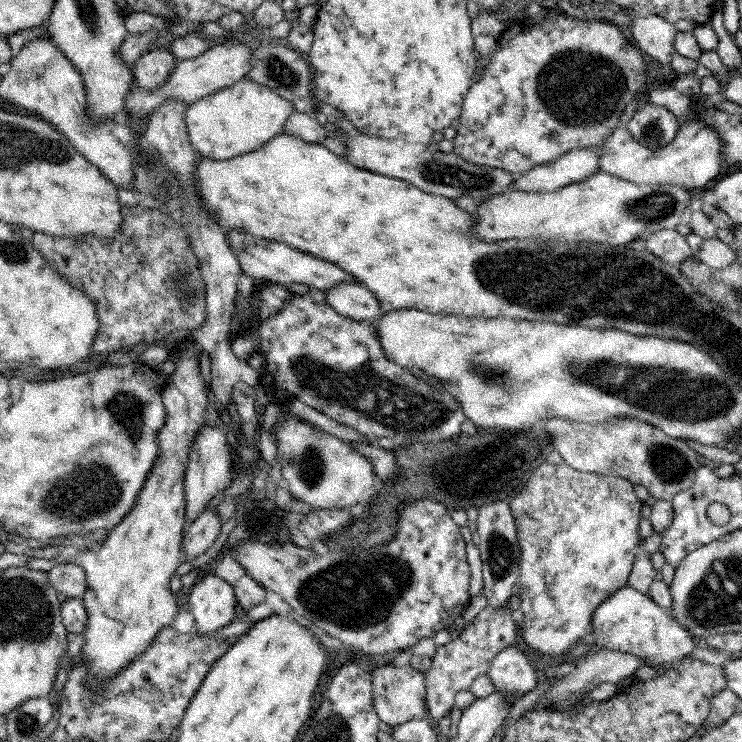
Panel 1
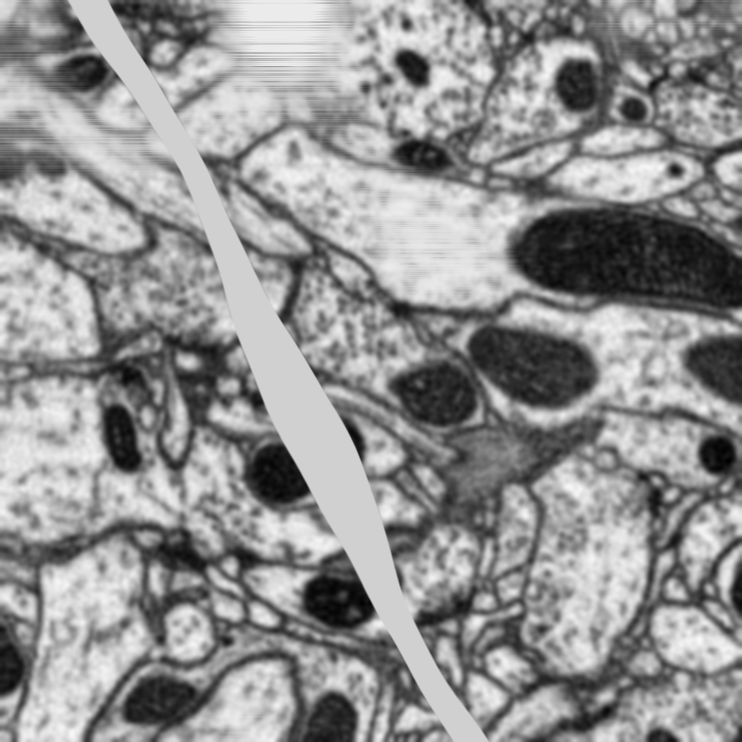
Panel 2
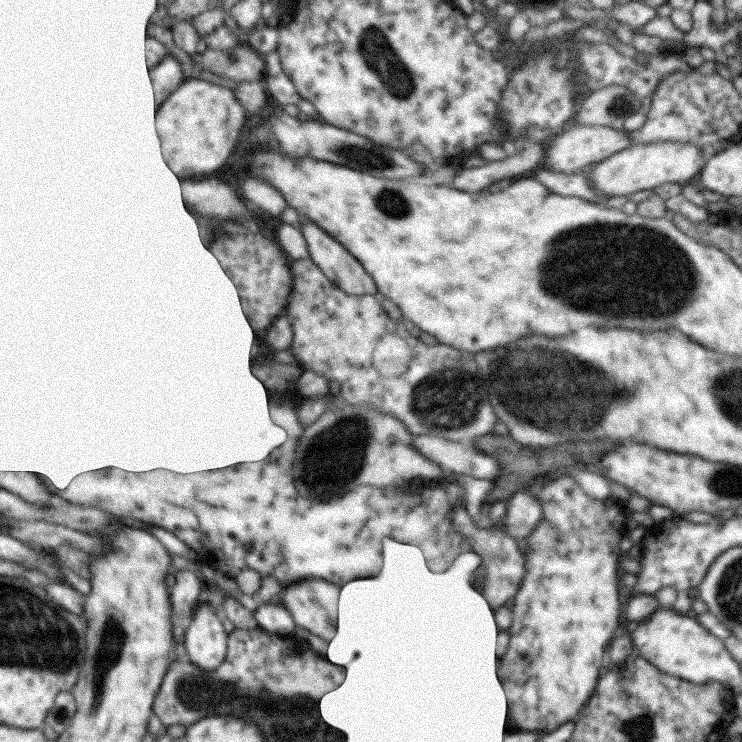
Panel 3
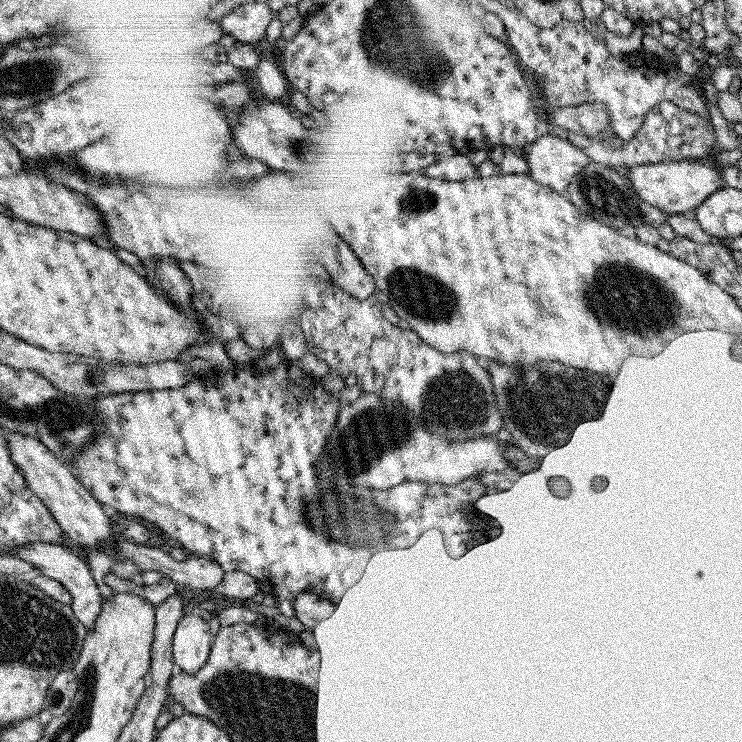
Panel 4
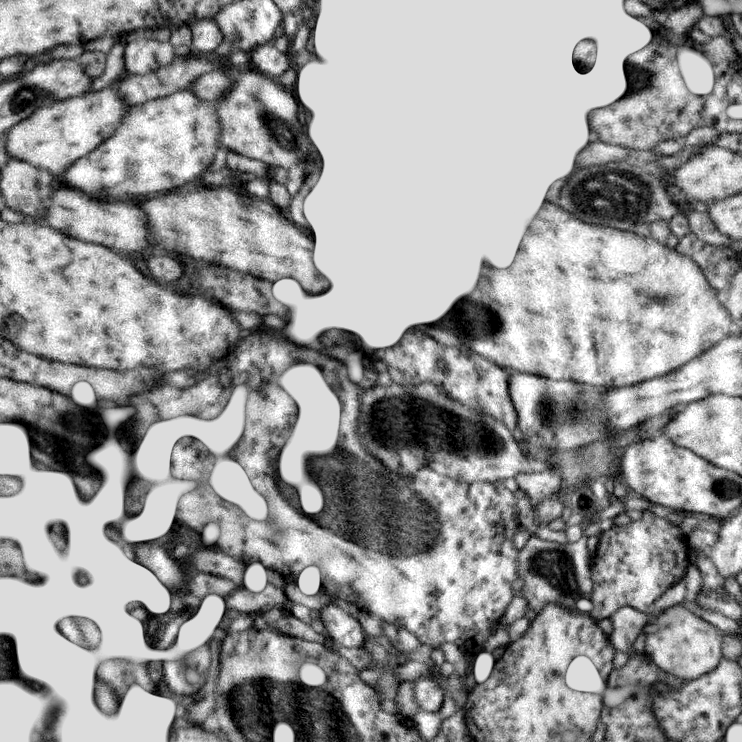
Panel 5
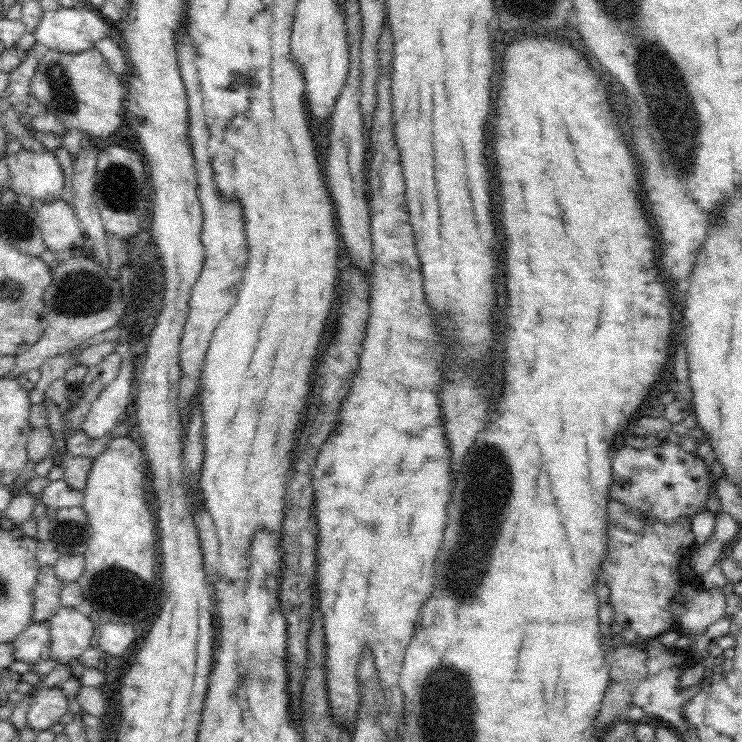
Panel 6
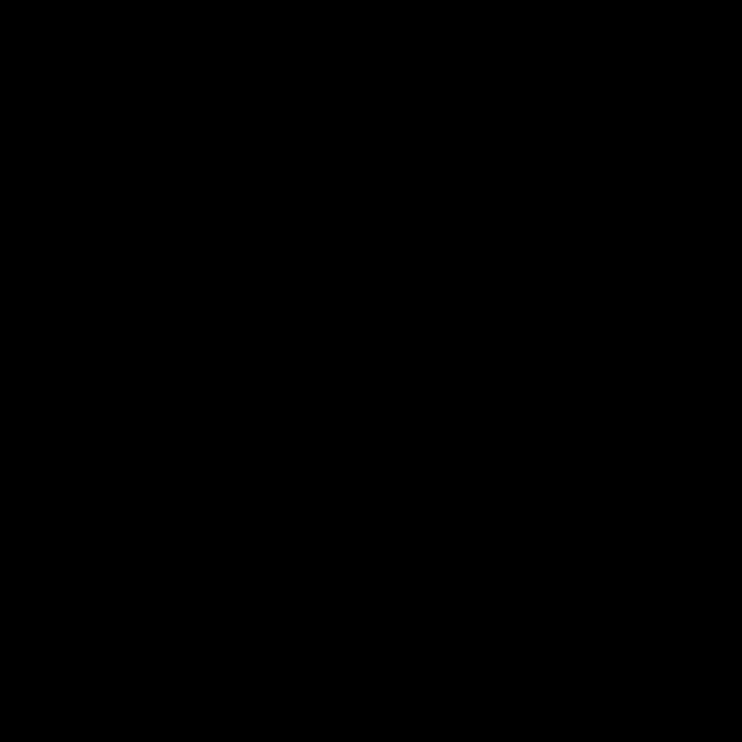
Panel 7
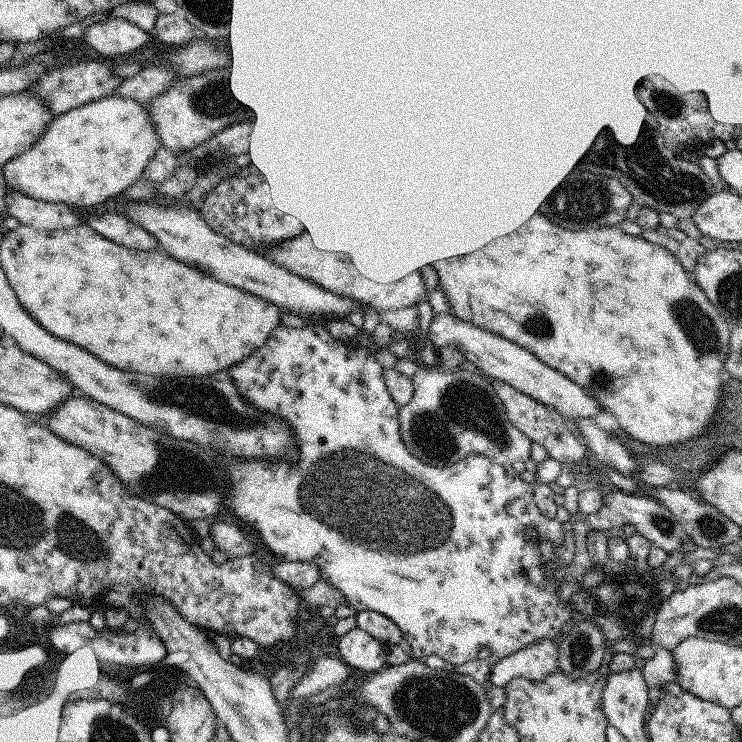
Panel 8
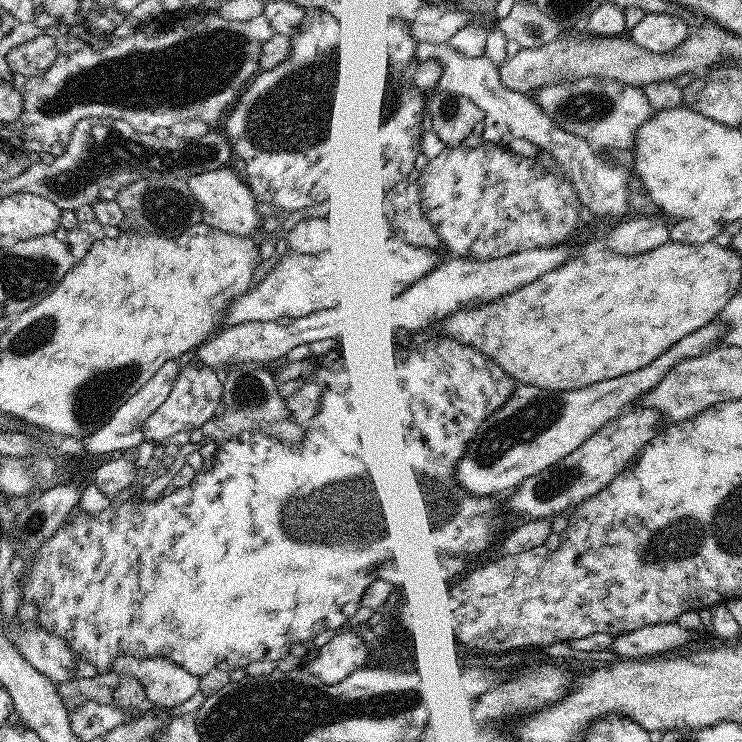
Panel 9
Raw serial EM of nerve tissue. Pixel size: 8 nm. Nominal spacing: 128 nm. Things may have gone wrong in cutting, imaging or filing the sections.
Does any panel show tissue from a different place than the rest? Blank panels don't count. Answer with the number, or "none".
6

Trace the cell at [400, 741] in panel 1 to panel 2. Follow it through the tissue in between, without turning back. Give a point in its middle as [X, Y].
[413, 718]

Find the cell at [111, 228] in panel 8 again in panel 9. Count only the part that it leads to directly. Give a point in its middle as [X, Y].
[637, 236]

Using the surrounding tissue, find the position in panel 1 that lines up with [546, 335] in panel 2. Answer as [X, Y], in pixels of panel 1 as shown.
[529, 360]

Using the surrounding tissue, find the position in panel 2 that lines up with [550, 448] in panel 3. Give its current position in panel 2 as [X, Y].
[561, 436]

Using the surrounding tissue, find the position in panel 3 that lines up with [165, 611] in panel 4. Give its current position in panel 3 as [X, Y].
[171, 622]

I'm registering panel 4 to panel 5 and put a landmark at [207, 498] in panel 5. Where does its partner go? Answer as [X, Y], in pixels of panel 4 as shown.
[213, 508]

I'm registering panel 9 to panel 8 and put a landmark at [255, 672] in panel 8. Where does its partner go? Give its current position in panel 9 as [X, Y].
[517, 670]

